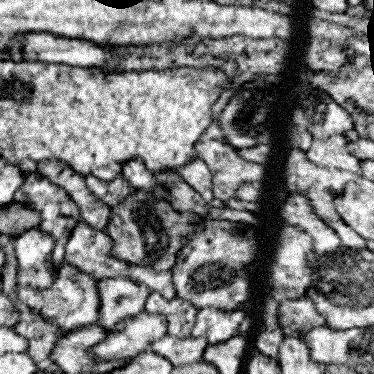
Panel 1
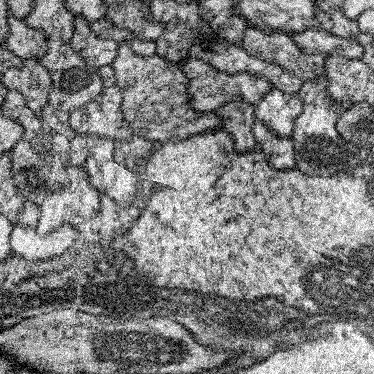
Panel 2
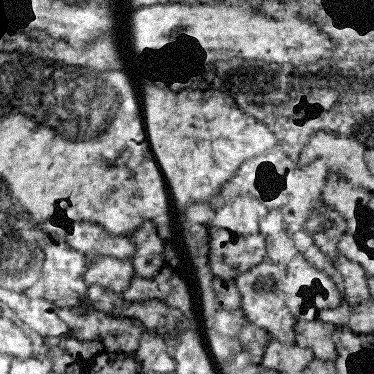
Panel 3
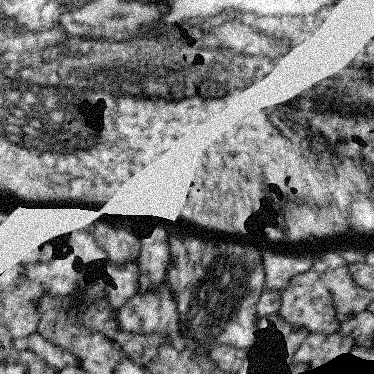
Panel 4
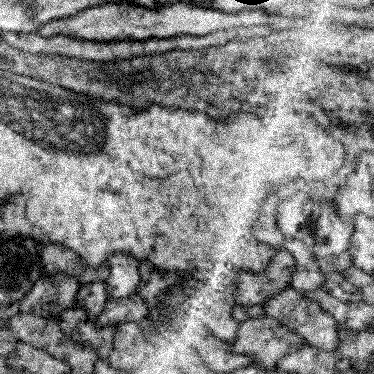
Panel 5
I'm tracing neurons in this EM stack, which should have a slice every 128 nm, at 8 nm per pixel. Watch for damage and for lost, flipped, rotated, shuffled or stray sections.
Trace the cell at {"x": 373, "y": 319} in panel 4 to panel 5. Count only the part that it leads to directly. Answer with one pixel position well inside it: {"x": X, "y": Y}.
{"x": 357, "y": 345}

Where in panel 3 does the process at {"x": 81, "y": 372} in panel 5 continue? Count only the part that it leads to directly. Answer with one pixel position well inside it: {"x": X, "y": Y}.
{"x": 88, "y": 323}

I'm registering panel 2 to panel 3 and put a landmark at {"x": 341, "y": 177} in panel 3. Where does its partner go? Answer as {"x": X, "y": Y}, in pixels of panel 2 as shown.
{"x": 22, "y": 199}

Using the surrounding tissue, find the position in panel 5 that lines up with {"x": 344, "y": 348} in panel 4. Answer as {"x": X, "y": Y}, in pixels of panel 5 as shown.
{"x": 344, "y": 360}

